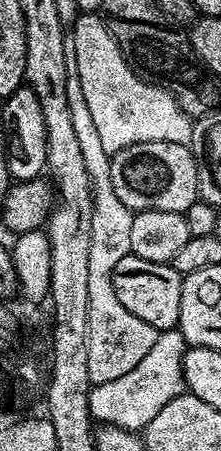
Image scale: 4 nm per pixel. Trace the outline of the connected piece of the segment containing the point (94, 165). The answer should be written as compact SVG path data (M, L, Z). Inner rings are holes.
M70 32L64 38L64 62L67 63L68 110L71 111L72 127L83 151L84 166L93 191L91 245L88 246L88 338L85 349L89 380L91 385L96 385L128 374L152 350L160 330L129 313L116 296L113 274L117 263L130 255L134 213L116 197L113 189L110 155L104 150L80 85L74 38Z

